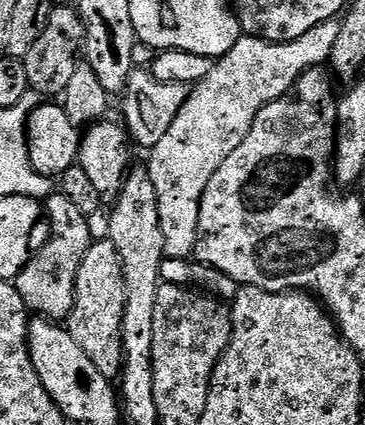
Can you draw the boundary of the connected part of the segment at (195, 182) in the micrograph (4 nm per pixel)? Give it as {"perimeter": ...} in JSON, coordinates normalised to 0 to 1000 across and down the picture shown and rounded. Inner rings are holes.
{"perimeter":[[[929,45],[896,47],[860,61],[849,80],[827,80],[827,89],[781,104],[742,104],[701,85],[660,82],[658,96],[584,148],[575,174],[564,174],[564,184],[553,184],[523,209],[515,238],[499,249],[499,259],[488,259],[488,278],[477,278],[466,306],[444,315],[444,334],[411,351],[408,367],[416,369],[400,379],[405,414],[422,428],[422,456],[433,456],[433,513],[444,522],[449,598],[458,609],[512,612],[534,595],[548,468],[564,438],[575,438],[575,419],[586,419],[597,391],[608,391],[608,381],[619,381],[619,372],[630,372],[630,362],[641,362],[641,353],[663,344],[663,325],[685,315],[696,278],[707,278],[729,247],[792,216],[811,186],[838,165],[901,148],[929,71]]]}

